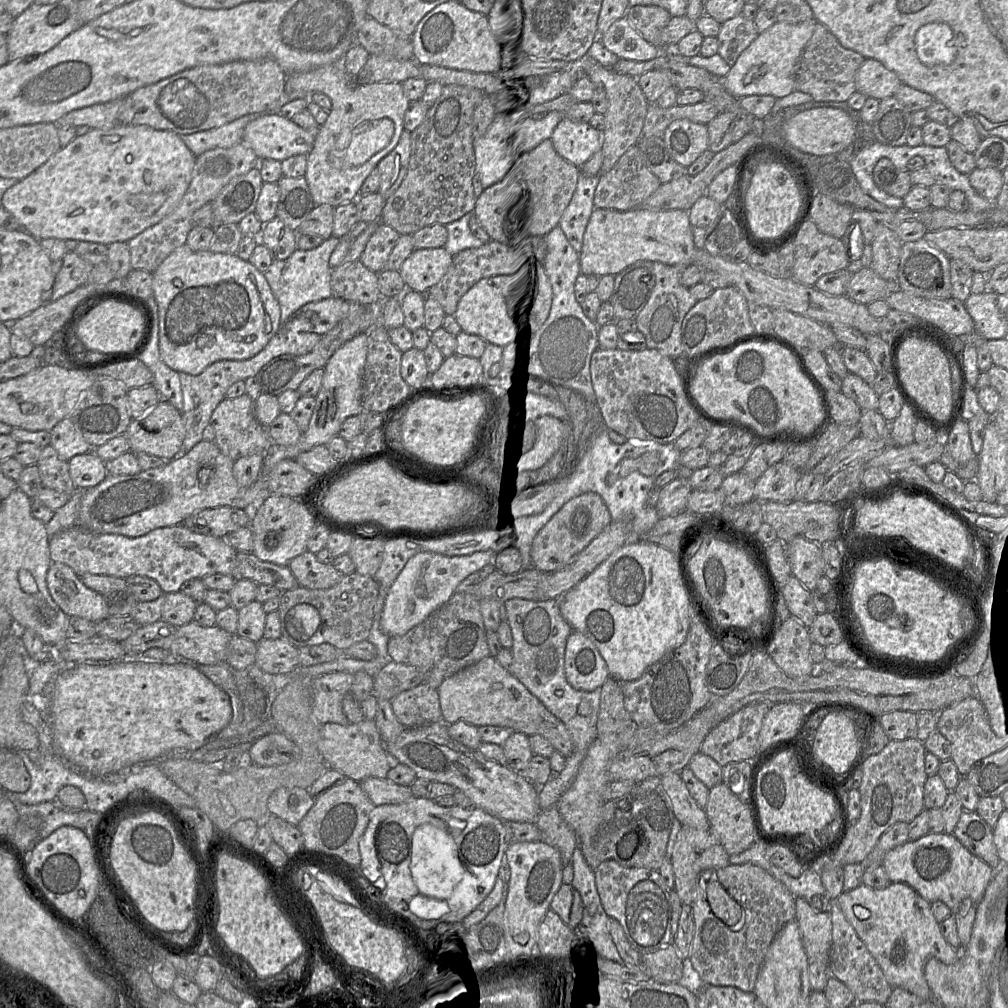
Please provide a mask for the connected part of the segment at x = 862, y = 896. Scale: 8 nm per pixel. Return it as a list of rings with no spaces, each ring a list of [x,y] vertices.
[[[902,882],[891,883],[884,889],[872,889],[861,884],[850,891],[843,891],[836,899],[836,902],[859,938],[881,967],[889,984],[893,988],[906,989],[922,999],[933,999],[933,994],[924,976],[924,967],[927,961],[935,957],[946,964],[954,964],[959,960],[962,949],[953,948],[945,940],[940,924],[933,914],[931,903],[921,897],[909,885]]]

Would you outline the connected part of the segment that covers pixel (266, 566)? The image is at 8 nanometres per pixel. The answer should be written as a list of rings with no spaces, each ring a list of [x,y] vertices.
[[[237,552],[233,577],[249,579],[258,585],[274,586],[281,592],[299,586],[288,566],[263,561],[253,553],[246,552]]]

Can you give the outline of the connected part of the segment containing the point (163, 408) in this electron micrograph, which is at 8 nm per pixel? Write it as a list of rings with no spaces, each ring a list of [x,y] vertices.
[[[161,400],[143,417],[132,419],[125,434],[130,451],[170,461],[181,453],[185,437],[182,415]]]

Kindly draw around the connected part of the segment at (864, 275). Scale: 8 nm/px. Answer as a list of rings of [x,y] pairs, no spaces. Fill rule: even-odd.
[[[863,268],[853,274],[846,296],[855,302],[867,305],[885,299],[897,290],[899,290],[898,277],[896,281],[888,281],[879,277],[871,268]]]

